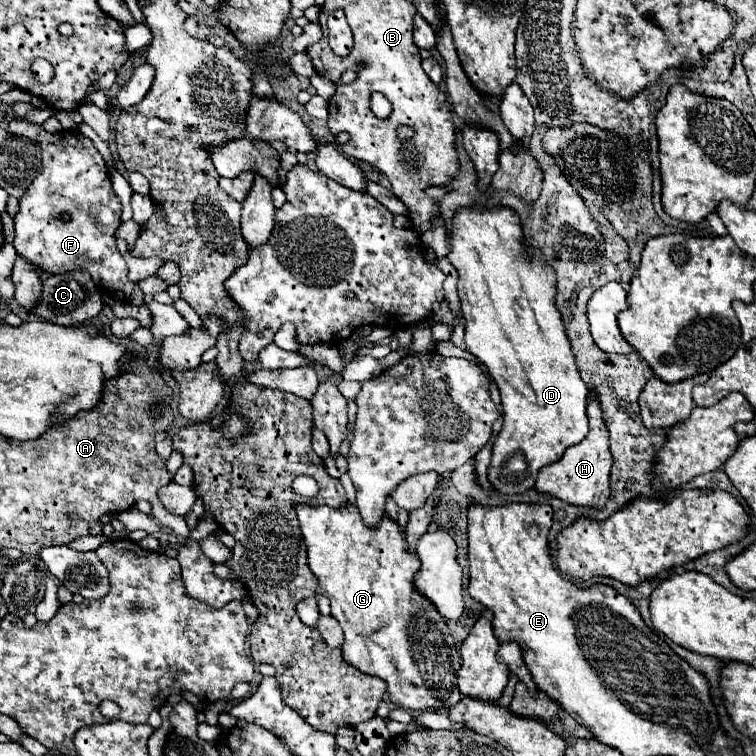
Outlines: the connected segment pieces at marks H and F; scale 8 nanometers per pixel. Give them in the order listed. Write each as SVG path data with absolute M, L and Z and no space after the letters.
M597 395L589 397L587 417L589 417L589 435L581 443L569 447L559 461L543 467L539 471L535 487L543 493L551 493L573 505L603 507L609 497L611 451L609 451L609 433L607 433L607 427L603 425L603 411L601 411L601 403Z
M67 131L62 134L62 143L37 141L41 153L41 171L27 187L25 195L19 199L19 211L15 215L15 249L25 255L33 265L50 274L81 269L89 271L93 283L105 291L123 291L125 299L131 305L143 303L143 293L137 283L127 281L125 259L115 245L115 229L121 225L121 203L113 193L109 171L105 171L105 161L91 143L79 131Z

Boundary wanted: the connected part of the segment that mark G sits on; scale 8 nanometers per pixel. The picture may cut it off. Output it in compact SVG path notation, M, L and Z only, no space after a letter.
M351 503L339 509L327 505L297 505L295 511L299 517L303 541L307 545L309 567L319 579L317 593L331 599L331 615L337 617L343 627L345 643L341 649L345 661L363 673L385 679L389 699L403 709L449 709L453 703L461 701L463 695L457 691L459 649L437 607L433 607L433 603L415 589L413 577L421 563L415 553L407 553L405 531L397 519L385 513L377 527L367 527L359 515L359 509Z

